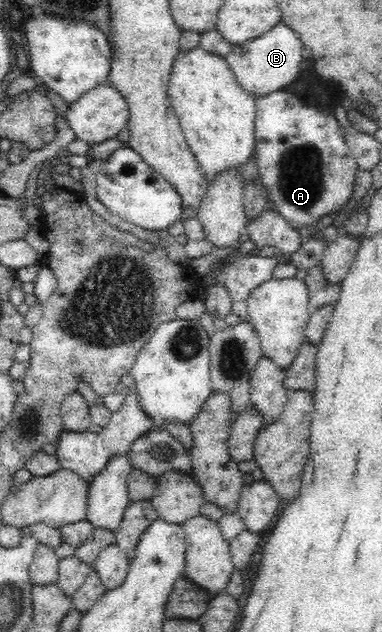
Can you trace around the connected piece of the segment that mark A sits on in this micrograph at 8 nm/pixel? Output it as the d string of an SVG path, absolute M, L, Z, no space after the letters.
M274 90L263 96L256 96L255 154L259 165L259 177L262 187L267 191L270 206L275 207L289 227L299 230L315 226L325 215L339 210L353 192L357 166L353 154L345 139L345 129L337 115L323 105L311 105L301 102L293 92Z

